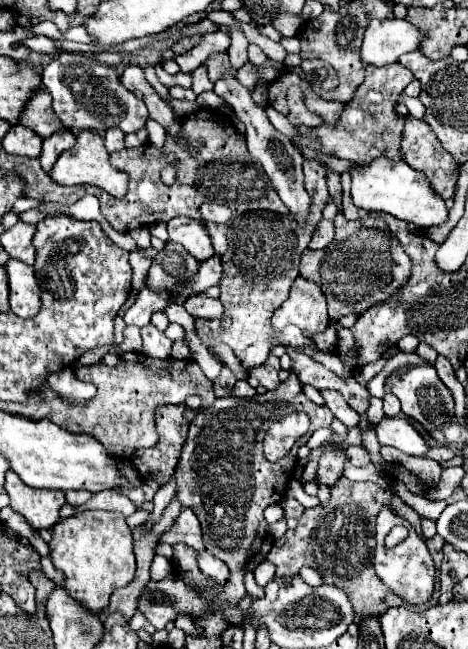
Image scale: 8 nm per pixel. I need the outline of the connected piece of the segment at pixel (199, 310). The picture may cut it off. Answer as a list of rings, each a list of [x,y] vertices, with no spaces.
[[[192,294],[192,296],[184,302],[184,308],[188,310],[190,316],[194,316],[194,318],[204,318],[204,320],[220,318],[222,312],[224,312],[220,300],[208,298],[208,296],[204,296],[204,294]]]

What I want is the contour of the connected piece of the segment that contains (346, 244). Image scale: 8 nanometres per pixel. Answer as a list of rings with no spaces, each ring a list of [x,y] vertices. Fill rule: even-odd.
[[[328,170],[330,198],[338,206],[334,218],[336,236],[324,250],[306,250],[300,262],[300,276],[318,284],[328,300],[330,320],[340,320],[348,314],[364,314],[378,302],[386,302],[392,294],[400,292],[410,278],[412,262],[402,250],[398,238],[390,232],[382,218],[368,218],[364,222],[348,222],[340,212],[340,174]]]

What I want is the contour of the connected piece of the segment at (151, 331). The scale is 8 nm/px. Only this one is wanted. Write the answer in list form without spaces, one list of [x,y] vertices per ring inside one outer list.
[[[144,326],[144,328],[142,328],[142,340],[144,340],[142,352],[148,354],[150,358],[160,358],[160,360],[170,358],[172,340],[166,338],[166,334],[160,332],[158,328],[154,328],[154,326]]]

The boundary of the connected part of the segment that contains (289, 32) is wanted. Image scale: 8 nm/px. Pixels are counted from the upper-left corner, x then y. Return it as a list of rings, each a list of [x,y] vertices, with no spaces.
[[[280,14],[276,16],[274,24],[272,24],[282,36],[296,36],[300,26],[302,26],[302,18],[300,16],[292,16],[292,14]]]

